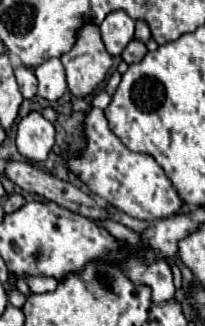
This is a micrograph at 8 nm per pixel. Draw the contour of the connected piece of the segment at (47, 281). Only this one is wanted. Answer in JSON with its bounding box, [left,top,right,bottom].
[27,276,59,294]

